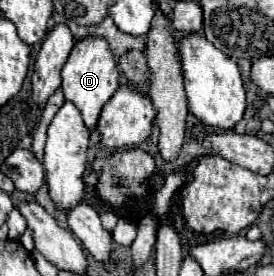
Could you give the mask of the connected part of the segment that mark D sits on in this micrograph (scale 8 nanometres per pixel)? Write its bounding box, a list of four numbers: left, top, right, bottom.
[61,36,119,130]

